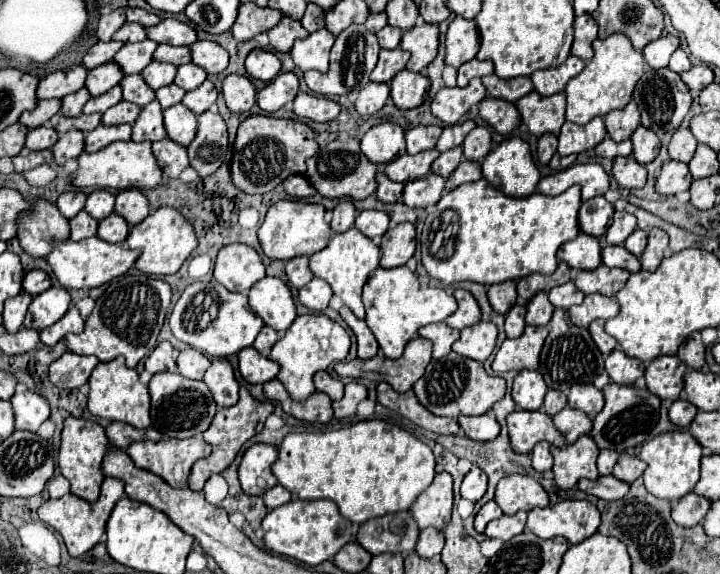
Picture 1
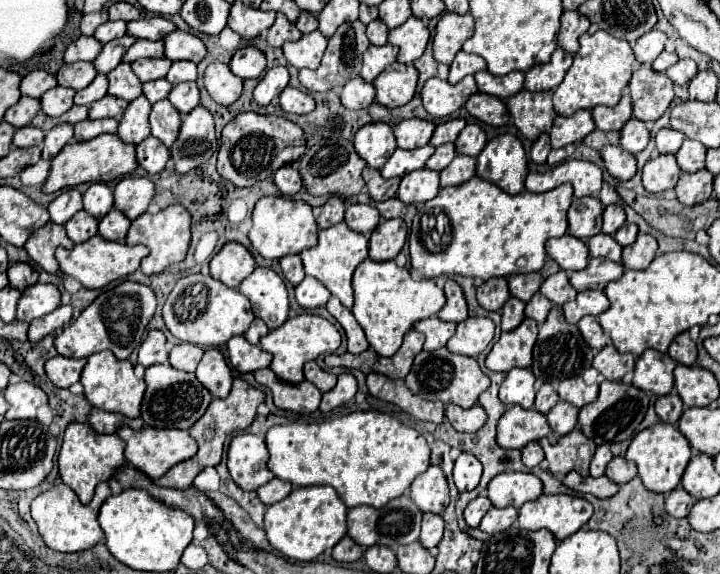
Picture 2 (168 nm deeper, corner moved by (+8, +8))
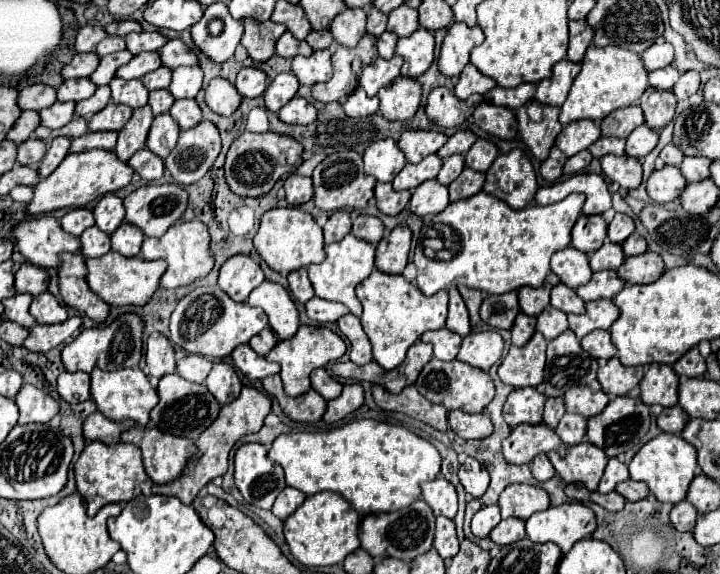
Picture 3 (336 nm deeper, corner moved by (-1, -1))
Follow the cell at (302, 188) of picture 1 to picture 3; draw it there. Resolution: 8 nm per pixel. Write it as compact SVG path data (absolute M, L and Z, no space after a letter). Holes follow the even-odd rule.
M291 173L285 179L285 191L287 191L287 201L289 205L303 205L313 197L313 187L311 187L311 177L301 177L297 173Z

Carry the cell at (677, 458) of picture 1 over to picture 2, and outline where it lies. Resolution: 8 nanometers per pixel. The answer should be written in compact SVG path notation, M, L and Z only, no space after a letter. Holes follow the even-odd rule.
M660 422L656 426L650 426L650 428L638 432L632 438L624 458L636 462L638 476L648 490L658 492L658 494L668 494L680 484L680 478L682 478L684 468L690 460L690 454L692 452L690 452L690 444L688 444L686 436L682 436L682 432L676 426Z

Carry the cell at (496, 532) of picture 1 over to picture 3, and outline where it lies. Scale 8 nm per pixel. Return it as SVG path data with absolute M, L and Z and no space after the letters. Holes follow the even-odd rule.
M511 517L511 519L501 519L499 525L489 533L491 541L497 545L509 545L525 537L525 521Z

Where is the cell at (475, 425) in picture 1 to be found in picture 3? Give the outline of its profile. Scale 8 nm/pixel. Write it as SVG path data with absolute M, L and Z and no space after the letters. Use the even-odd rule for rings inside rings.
M451 411L449 427L463 439L485 439L493 433L493 425L485 413L469 415L463 411Z

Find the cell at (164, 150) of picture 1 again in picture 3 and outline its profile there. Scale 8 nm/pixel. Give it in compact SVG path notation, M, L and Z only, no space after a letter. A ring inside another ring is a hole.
M143 149L141 153L135 153L129 161L127 161L135 173L139 173L145 181L157 181L163 177L165 173L165 161L161 157L157 157L155 153L149 153L149 149Z

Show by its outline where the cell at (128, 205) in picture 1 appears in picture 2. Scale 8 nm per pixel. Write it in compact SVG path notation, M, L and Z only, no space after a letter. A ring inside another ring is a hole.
M126 176L114 188L114 206L124 212L130 220L136 220L148 210L154 194L156 188L150 178Z

